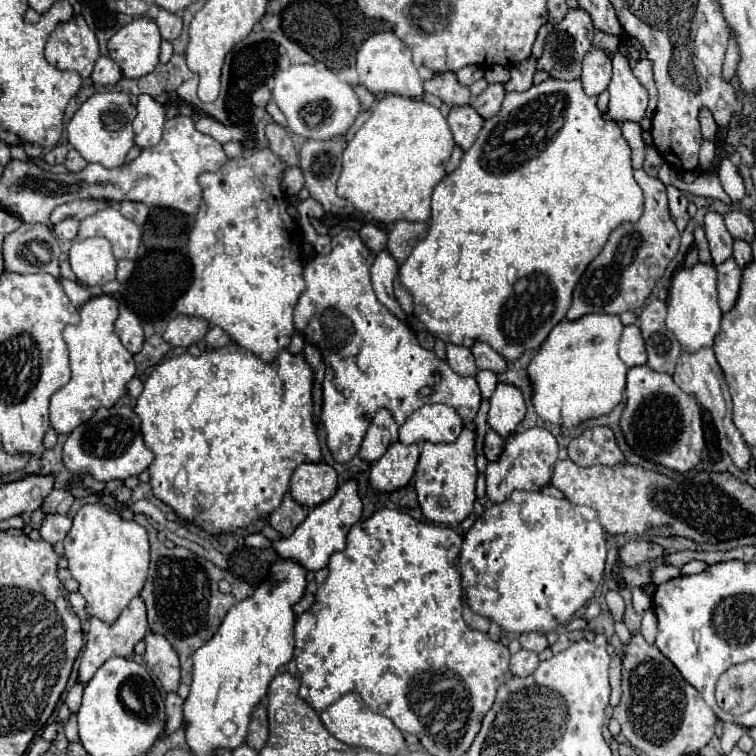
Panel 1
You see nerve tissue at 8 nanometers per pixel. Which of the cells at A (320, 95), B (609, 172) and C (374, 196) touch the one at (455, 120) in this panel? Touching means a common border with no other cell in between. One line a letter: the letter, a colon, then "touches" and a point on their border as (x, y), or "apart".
A: apart
B: touches (476, 137)
C: touches (450, 132)

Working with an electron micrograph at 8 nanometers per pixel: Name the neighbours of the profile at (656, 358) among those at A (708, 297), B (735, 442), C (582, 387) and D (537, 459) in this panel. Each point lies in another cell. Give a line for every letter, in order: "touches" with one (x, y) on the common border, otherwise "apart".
A: touches (675, 337)
B: touches (676, 363)
C: apart
D: apart

